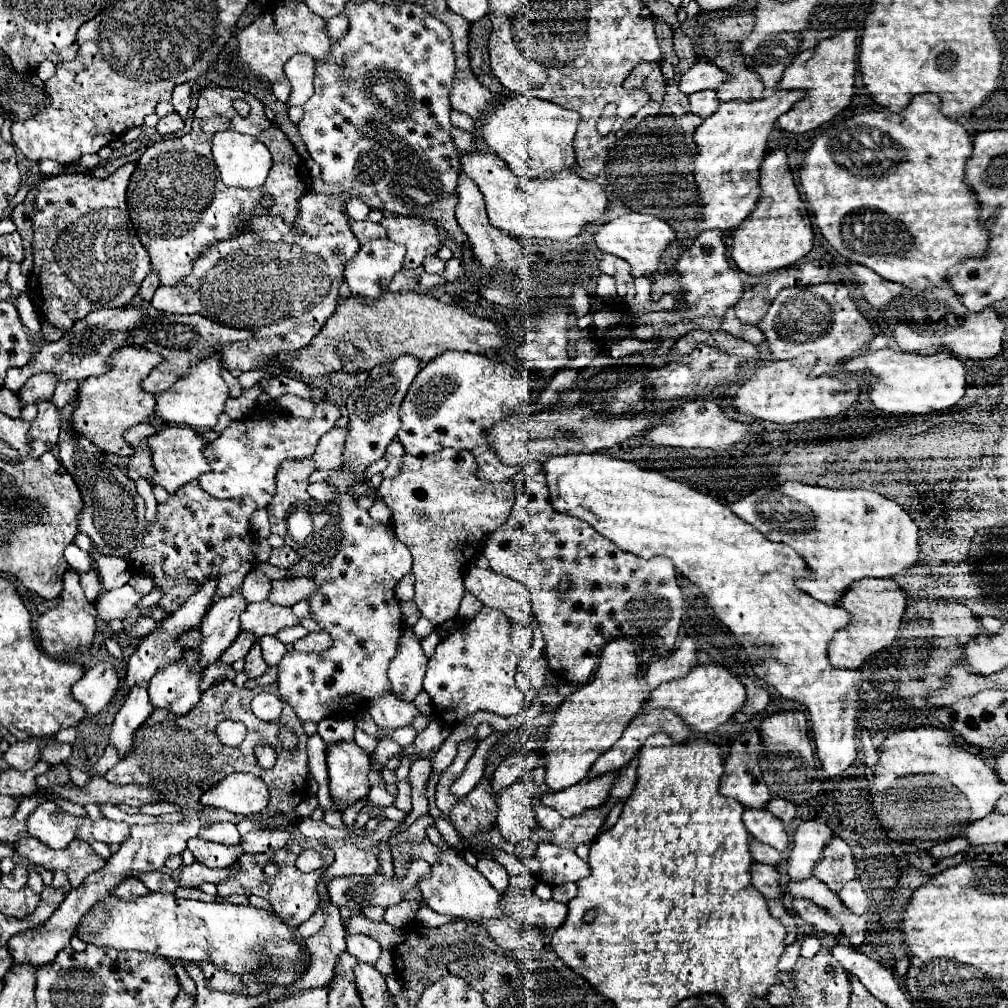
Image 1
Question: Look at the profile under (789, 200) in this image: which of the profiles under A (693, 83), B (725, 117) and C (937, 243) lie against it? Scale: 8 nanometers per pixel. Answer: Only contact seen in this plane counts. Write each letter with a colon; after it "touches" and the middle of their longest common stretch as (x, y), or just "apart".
A: apart
B: touches (757, 194)
C: touches (806, 203)

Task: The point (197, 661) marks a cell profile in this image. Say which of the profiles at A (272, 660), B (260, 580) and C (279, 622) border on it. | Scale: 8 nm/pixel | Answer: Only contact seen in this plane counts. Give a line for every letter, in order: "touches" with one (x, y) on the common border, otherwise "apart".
A: apart
B: touches (244, 597)
C: touches (239, 618)

